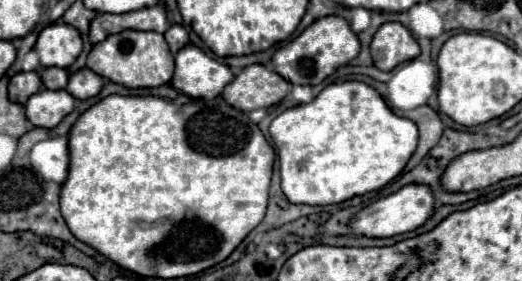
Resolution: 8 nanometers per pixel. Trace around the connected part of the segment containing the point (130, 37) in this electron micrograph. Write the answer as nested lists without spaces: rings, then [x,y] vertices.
[[[125,30],[93,46],[87,56],[87,68],[125,88],[159,88],[173,78],[173,54],[159,32]]]

